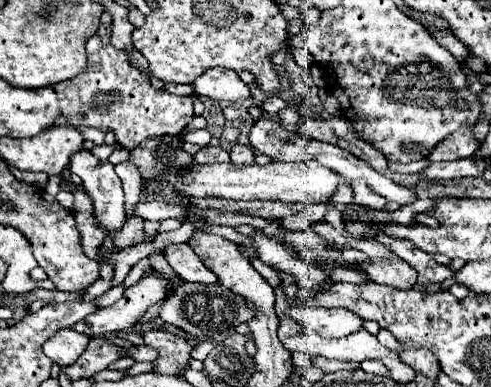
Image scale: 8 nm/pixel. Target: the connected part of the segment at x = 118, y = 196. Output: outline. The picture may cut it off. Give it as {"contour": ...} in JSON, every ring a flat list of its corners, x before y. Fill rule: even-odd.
{"contour":[[80,149,78,153,74,153,72,163,70,163,70,171,76,173,82,179,82,187,86,189,86,193,90,195,90,201,94,205,94,217,98,221,98,227,104,229,106,233,110,231,120,231,126,219,124,213,124,191,122,191,122,181,114,171,114,165,110,161,100,161,96,159,90,151]]}

